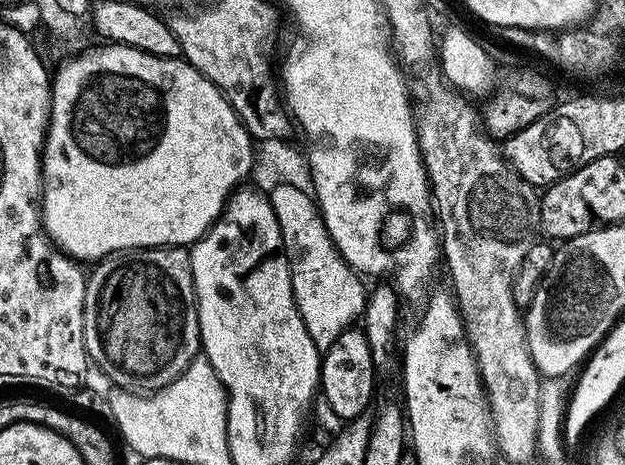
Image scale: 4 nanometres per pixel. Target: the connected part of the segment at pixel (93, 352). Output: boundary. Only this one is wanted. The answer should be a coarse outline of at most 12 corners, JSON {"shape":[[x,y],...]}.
{"shape":[[190,250],[91,270],[84,344],[124,390],[172,384],[202,348]]}

